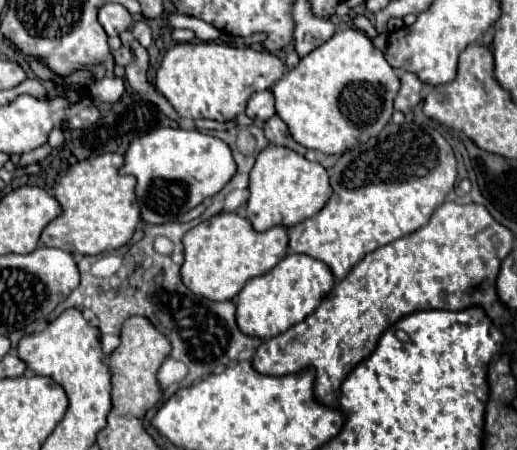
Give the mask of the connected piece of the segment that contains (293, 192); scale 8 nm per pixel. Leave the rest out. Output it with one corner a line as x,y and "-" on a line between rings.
268,146
256,158
250,172
248,192
248,220
256,232
266,232
274,226
292,228
294,224
318,214
330,198
332,188
326,170
318,162
308,162
304,156
284,146

